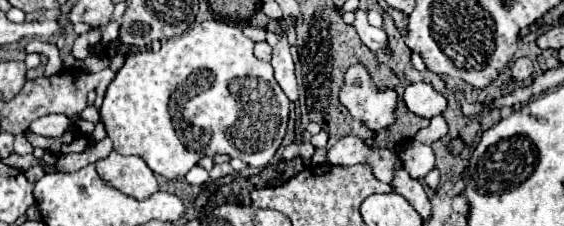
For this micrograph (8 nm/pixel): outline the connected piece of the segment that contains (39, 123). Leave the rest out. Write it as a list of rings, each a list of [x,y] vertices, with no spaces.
[[[48,114],[30,124],[30,132],[40,136],[52,136],[52,138],[62,136],[62,132],[70,128],[74,128],[74,124],[70,122],[68,116],[62,116],[62,114]]]

